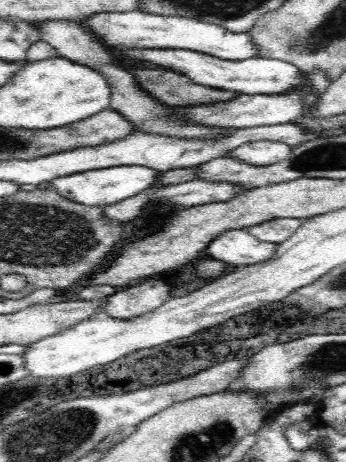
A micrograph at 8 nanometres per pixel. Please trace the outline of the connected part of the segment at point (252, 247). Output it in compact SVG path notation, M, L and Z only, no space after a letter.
M247 229L227 230L211 240L205 254L221 260L231 268L245 268L271 260L277 252L277 244L265 243L252 236Z

